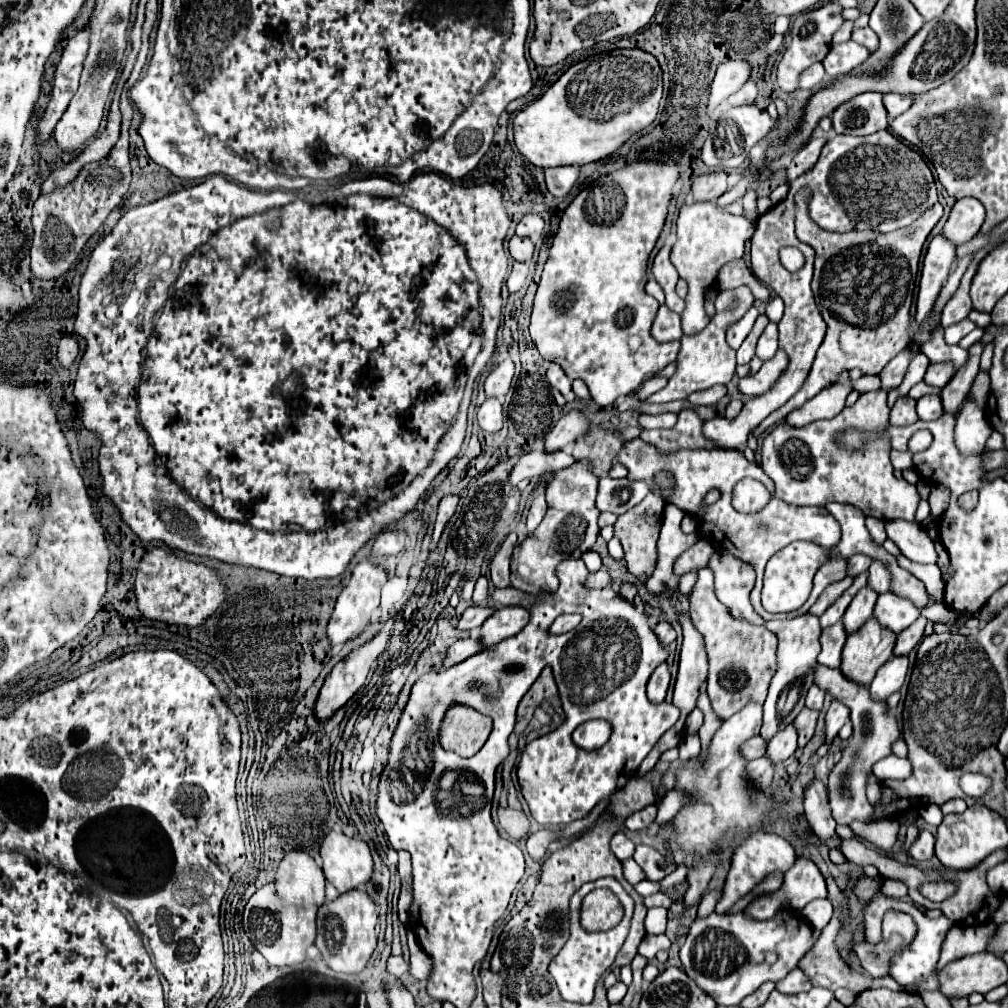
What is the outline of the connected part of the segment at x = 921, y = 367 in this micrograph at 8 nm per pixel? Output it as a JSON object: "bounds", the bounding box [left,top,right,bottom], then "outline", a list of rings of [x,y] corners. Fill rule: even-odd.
{"bounds":[887,352,930,408],"outline":[[[918,352],[916,355],[917,356],[913,358],[908,367],[903,383],[898,387],[898,389],[888,393],[887,400],[890,408],[893,407],[900,395],[907,395],[910,389],[924,378],[930,360],[922,352]]]}

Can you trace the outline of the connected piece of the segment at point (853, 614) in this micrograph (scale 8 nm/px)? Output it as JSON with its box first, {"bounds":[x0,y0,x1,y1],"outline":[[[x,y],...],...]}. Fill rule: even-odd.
{"bounds":[842,585,878,633],"outline":[[[868,585],[862,587],[862,589],[856,593],[856,597],[852,599],[850,607],[846,609],[846,613],[844,613],[844,617],[842,617],[842,623],[844,623],[846,633],[852,633],[852,631],[860,629],[860,625],[864,625],[864,623],[872,617],[876,599],[878,599],[878,593],[872,591]]]}

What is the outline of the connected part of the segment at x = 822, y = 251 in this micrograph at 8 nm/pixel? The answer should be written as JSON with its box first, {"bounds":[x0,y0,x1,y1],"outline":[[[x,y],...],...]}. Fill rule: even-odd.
{"bounds":[754,191,942,436],"outline":[[[810,191],[796,193],[796,235],[816,251],[812,291],[816,305],[828,325],[826,337],[816,353],[812,371],[802,389],[780,409],[776,409],[754,429],[759,436],[786,419],[786,415],[804,405],[804,401],[818,395],[822,389],[836,383],[840,373],[860,369],[864,375],[880,375],[880,371],[900,351],[910,345],[910,307],[914,299],[918,261],[926,237],[942,217],[942,205],[936,203],[912,225],[894,233],[850,231],[830,233],[818,227],[808,215]],[[868,315],[876,315],[876,323],[866,323]]]}

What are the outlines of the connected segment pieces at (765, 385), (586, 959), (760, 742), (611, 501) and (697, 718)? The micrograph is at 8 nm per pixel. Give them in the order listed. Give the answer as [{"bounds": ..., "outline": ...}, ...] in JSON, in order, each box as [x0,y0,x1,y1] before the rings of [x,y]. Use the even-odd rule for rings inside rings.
[{"bounds":[738,351,788,395],"outline":[[[776,351],[776,355],[768,361],[764,361],[764,365],[760,367],[760,371],[752,377],[742,377],[738,381],[738,389],[744,395],[760,395],[766,389],[770,389],[774,385],[774,381],[780,377],[780,373],[786,369],[788,365],[788,357],[784,351]]]},{"bounds":[550,877,634,1003],"outline":[[[613,877],[600,878],[594,882],[586,883],[572,895],[572,899],[570,899],[570,937],[568,937],[566,945],[562,947],[562,951],[550,963],[550,975],[554,977],[562,999],[576,1001],[576,1003],[590,1003],[594,999],[594,989],[596,989],[598,979],[602,977],[604,971],[610,969],[616,953],[620,951],[620,947],[628,935],[632,911],[634,911],[634,903],[632,903],[630,895],[622,889],[622,885]],[[598,887],[610,889],[620,899],[620,903],[624,907],[624,921],[620,921],[620,925],[616,925],[614,929],[604,931],[604,933],[586,933],[580,927],[580,903],[592,889],[598,889]]]},{"bounds":[740,735,766,761],"outline":[[[756,735],[750,741],[746,741],[740,751],[742,751],[742,757],[746,757],[748,761],[758,759],[758,757],[762,757],[766,753],[766,739],[762,739],[760,735]]]},{"bounds":[596,477,650,515],"outline":[[[604,477],[598,485],[596,505],[600,511],[622,515],[628,509],[632,509],[634,505],[638,505],[648,493],[650,493],[650,489],[644,481]]]},{"bounds":[686,707,702,733],"outline":[[[696,707],[690,715],[688,715],[688,719],[686,719],[686,731],[688,733],[696,733],[698,729],[700,729],[700,725],[702,725],[702,711]]]}]

